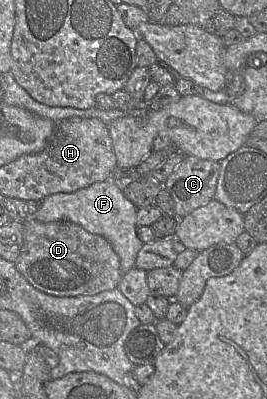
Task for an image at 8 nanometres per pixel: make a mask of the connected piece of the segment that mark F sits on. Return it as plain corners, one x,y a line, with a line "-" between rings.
100,181
93,183
88,187
81,188
75,192
56,193
47,196
42,200
41,207
34,214
34,216
28,216
28,218
36,219
37,221
42,223
69,221
80,225
90,233
103,236
109,241
114,251
118,255
120,259
120,271
121,274
124,275
131,268
135,267
137,254
144,244
137,236
137,210
138,208
124,196
123,191
116,184
109,181

